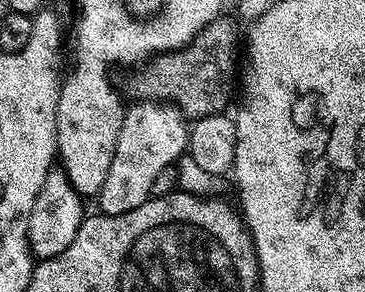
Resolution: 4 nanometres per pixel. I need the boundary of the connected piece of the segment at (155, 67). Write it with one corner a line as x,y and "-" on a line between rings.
223,19
210,20
184,48
164,52
142,65
131,80
134,99
170,102
192,121
222,113
231,100
231,91
236,91
235,59
241,56
240,33
235,33
233,21

